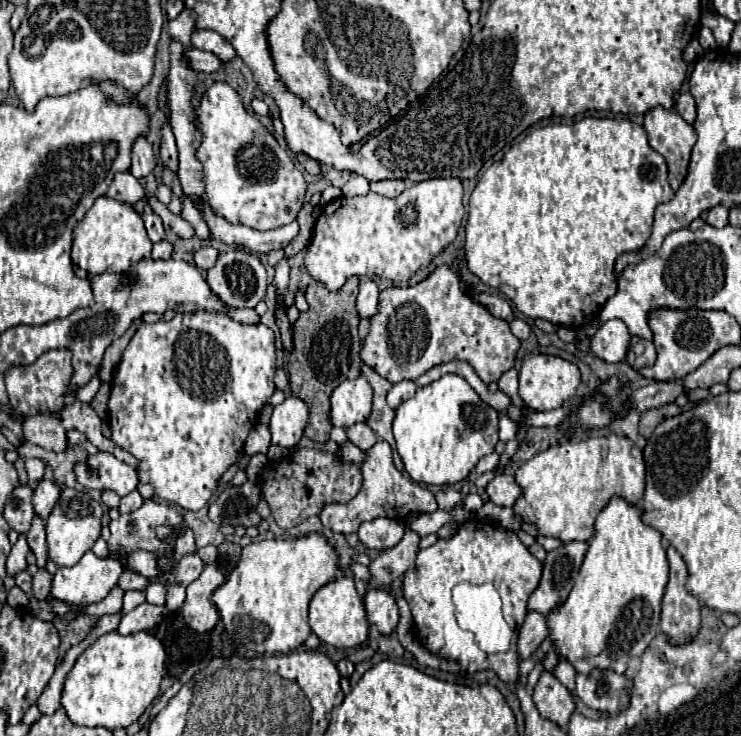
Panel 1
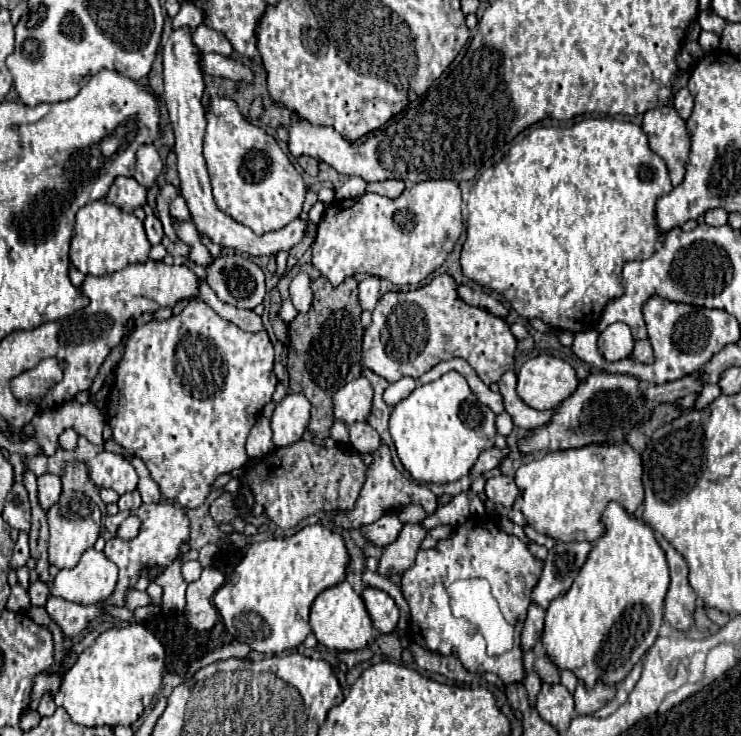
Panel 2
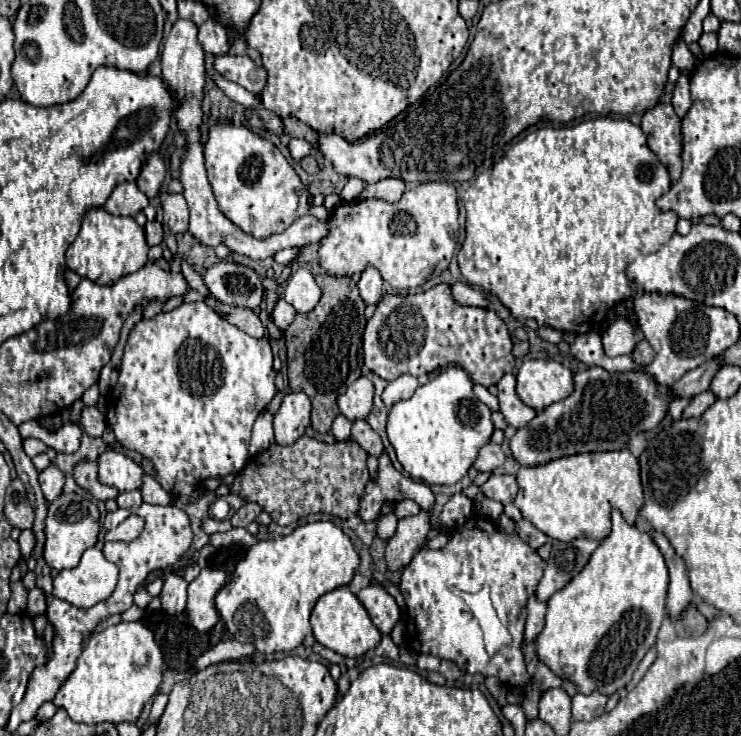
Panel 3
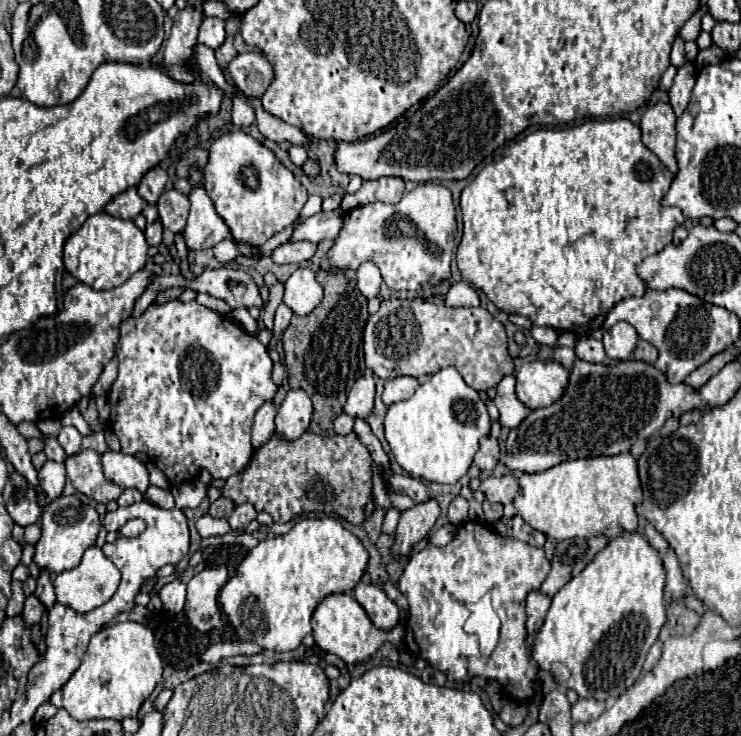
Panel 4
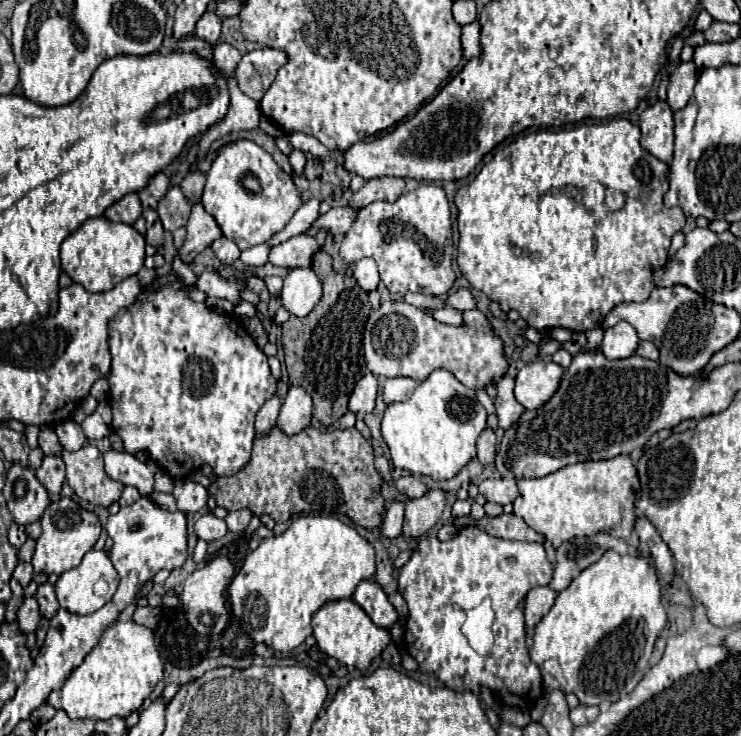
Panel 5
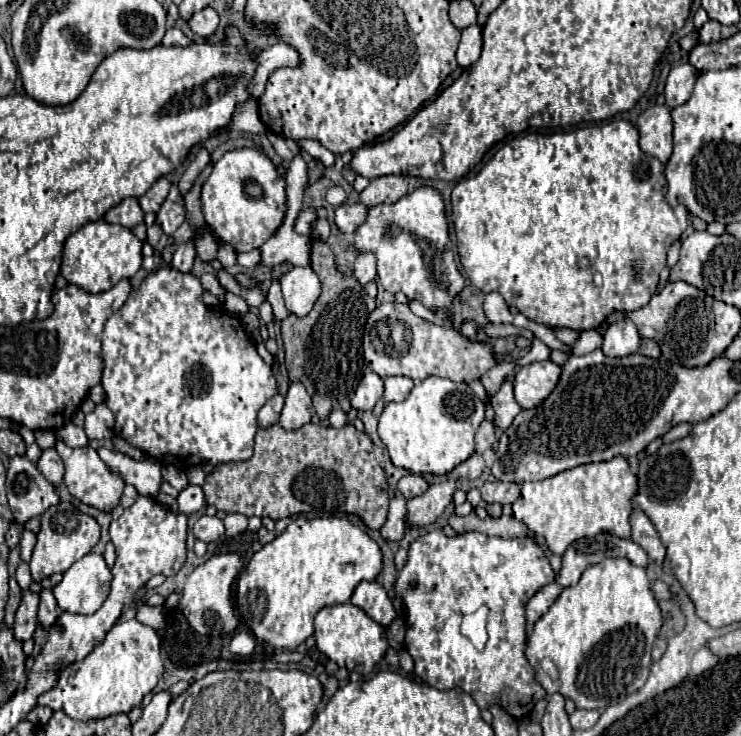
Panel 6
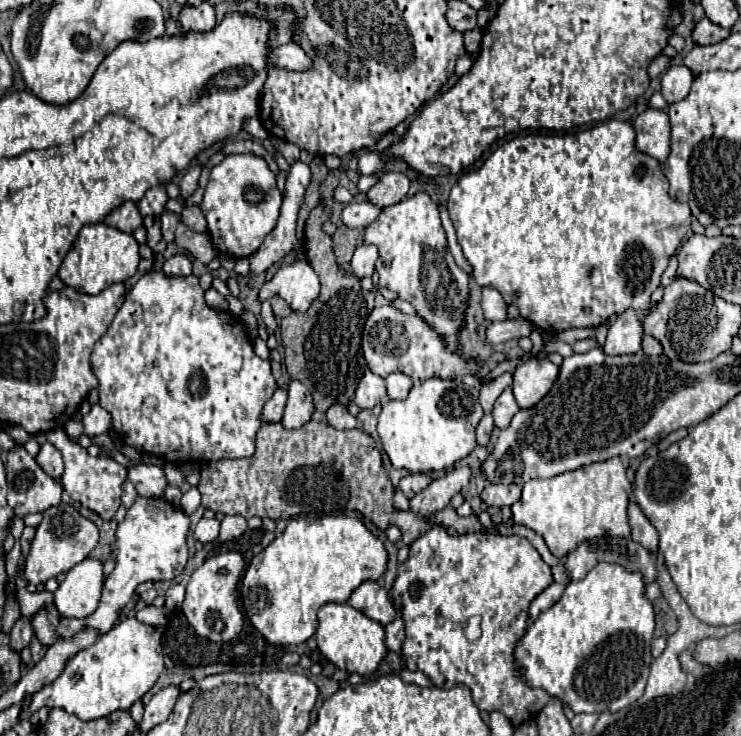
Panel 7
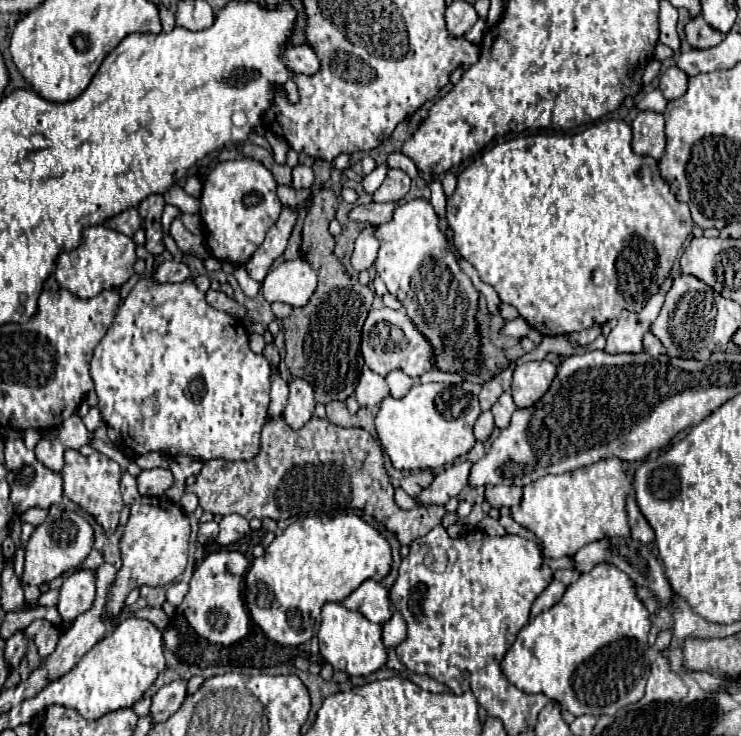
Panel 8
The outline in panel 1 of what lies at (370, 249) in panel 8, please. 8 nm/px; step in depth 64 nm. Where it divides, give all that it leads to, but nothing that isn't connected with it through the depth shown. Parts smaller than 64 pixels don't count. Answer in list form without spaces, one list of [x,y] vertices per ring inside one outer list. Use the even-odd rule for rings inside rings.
[[[370,278],[360,280],[356,310],[358,310],[360,318],[372,318],[378,312],[378,286],[374,280],[370,280]]]

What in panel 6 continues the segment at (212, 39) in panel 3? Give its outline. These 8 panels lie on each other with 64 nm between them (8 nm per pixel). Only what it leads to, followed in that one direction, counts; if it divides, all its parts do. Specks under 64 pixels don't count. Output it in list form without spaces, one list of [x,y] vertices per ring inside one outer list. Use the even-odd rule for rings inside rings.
[[[204,8],[202,12],[196,12],[196,14],[190,18],[190,24],[188,24],[188,26],[190,26],[190,30],[192,30],[194,34],[198,34],[198,36],[202,36],[202,38],[208,38],[208,36],[212,36],[212,34],[216,32],[218,22],[220,22],[220,18],[218,18],[216,10]]]

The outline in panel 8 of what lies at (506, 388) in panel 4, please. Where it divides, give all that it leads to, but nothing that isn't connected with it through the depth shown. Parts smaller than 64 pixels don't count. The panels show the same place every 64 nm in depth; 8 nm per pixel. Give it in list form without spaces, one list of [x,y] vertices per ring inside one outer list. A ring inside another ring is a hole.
[[[504,392],[498,402],[492,406],[492,414],[494,414],[494,420],[496,420],[496,426],[498,428],[506,428],[510,424],[510,418],[512,418],[512,412],[516,410],[516,404],[512,400],[512,394],[510,392]]]

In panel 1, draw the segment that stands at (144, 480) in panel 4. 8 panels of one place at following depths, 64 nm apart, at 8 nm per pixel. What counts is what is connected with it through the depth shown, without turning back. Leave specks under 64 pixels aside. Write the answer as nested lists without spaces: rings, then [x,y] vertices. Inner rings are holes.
[[[108,452],[88,456],[84,462],[74,464],[78,484],[88,490],[114,490],[118,496],[130,494],[138,486],[136,468],[116,460]]]

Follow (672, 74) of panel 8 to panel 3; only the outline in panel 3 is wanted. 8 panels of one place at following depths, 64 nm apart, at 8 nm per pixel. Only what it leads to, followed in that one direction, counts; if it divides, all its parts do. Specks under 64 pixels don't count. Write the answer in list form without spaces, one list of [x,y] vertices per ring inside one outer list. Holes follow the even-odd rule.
[[[684,72],[680,76],[680,80],[678,80],[678,84],[674,88],[674,96],[672,96],[672,106],[674,106],[674,110],[676,110],[676,114],[680,118],[684,118],[686,112],[690,110],[690,106],[692,106],[692,98],[690,98],[690,88],[688,86],[690,86],[690,80],[688,80],[688,74]]]

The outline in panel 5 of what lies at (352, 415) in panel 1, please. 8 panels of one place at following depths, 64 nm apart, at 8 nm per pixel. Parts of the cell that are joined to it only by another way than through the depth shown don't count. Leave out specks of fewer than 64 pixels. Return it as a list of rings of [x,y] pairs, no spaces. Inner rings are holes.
[[[372,372],[364,374],[358,384],[354,386],[354,392],[348,402],[348,410],[354,414],[368,414],[374,410],[374,400],[378,392],[378,380],[374,378]]]

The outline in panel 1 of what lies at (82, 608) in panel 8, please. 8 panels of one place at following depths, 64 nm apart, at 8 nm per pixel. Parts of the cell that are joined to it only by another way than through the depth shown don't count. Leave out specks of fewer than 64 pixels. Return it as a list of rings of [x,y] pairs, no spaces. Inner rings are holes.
[[[86,552],[78,564],[56,570],[52,596],[72,606],[100,602],[118,584],[122,570],[122,562],[114,558],[98,558],[94,552]]]

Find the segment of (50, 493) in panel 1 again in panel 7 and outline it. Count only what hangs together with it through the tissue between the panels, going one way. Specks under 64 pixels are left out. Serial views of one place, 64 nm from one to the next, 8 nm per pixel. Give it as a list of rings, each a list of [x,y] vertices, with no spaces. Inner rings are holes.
[[[46,442],[46,444],[40,448],[36,460],[38,460],[40,468],[42,468],[48,476],[52,476],[54,480],[60,480],[60,476],[62,476],[64,472],[64,462],[62,461],[61,452],[58,452],[50,442]]]

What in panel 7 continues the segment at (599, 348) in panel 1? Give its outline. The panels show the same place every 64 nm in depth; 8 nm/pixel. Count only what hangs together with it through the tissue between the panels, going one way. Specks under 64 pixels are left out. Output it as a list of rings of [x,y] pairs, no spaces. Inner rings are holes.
[[[634,310],[622,312],[616,318],[616,322],[610,326],[602,350],[608,356],[636,354],[642,342],[642,316],[644,314],[646,312],[634,312]]]

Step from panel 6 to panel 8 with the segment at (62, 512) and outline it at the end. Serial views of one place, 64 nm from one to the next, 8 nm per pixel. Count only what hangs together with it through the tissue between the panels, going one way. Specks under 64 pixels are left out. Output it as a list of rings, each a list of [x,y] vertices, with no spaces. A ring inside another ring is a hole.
[[[52,506],[46,520],[34,530],[26,544],[26,564],[24,564],[24,584],[46,584],[60,574],[78,568],[94,546],[94,528],[76,512]]]

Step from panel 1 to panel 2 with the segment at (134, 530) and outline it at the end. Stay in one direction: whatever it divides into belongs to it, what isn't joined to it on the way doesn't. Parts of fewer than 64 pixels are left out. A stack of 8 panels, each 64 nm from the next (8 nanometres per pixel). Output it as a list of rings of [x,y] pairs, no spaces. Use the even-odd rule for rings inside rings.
[[[160,502],[160,504],[142,504],[136,510],[136,516],[142,520],[140,532],[136,538],[132,540],[122,540],[118,536],[114,536],[112,540],[106,542],[104,554],[108,560],[112,560],[118,568],[120,568],[120,578],[118,578],[118,586],[114,590],[114,594],[104,602],[104,604],[116,604],[116,606],[124,606],[124,596],[128,592],[128,588],[140,578],[144,568],[150,566],[170,566],[172,560],[178,556],[178,548],[182,542],[188,540],[190,530],[188,530],[188,518],[186,512],[170,502]],[[118,512],[116,516],[108,516],[108,518],[106,518],[106,522],[104,522],[106,530],[110,530],[112,534],[116,534],[116,530],[120,528],[120,524],[122,524],[130,514],[134,514],[134,512]]]

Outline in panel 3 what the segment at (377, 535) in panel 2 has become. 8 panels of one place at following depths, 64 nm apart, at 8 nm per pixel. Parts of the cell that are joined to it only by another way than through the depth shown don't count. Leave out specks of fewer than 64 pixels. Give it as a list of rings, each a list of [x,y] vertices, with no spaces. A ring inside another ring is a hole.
[[[388,512],[388,514],[380,516],[380,520],[378,520],[378,524],[376,524],[376,534],[378,534],[378,538],[390,540],[390,538],[394,536],[394,532],[396,532],[396,524],[398,524],[398,518],[396,518],[394,512]]]

